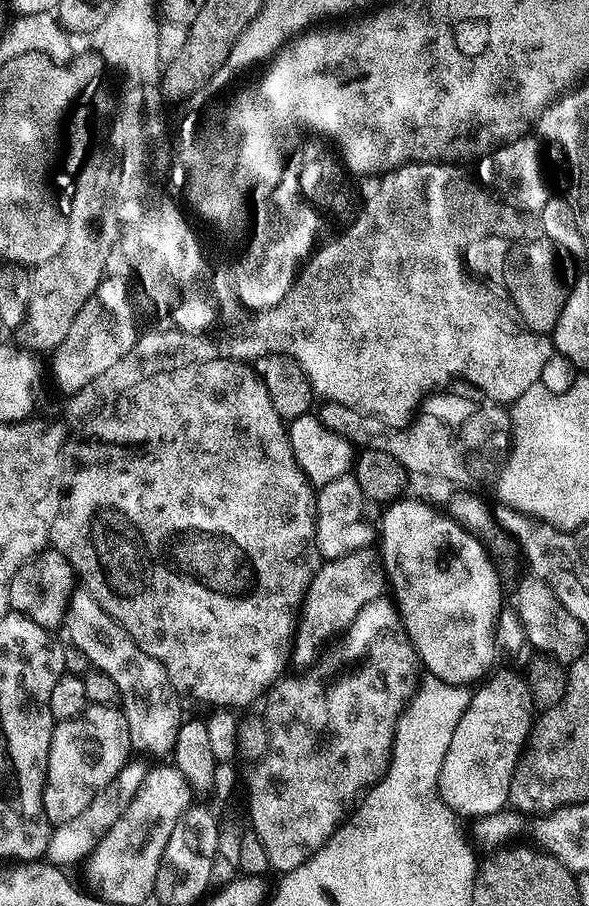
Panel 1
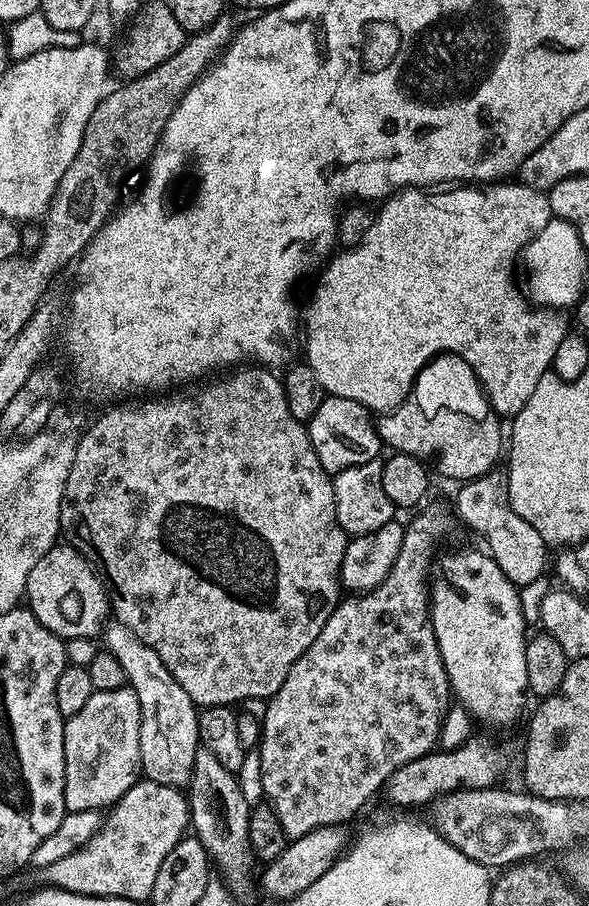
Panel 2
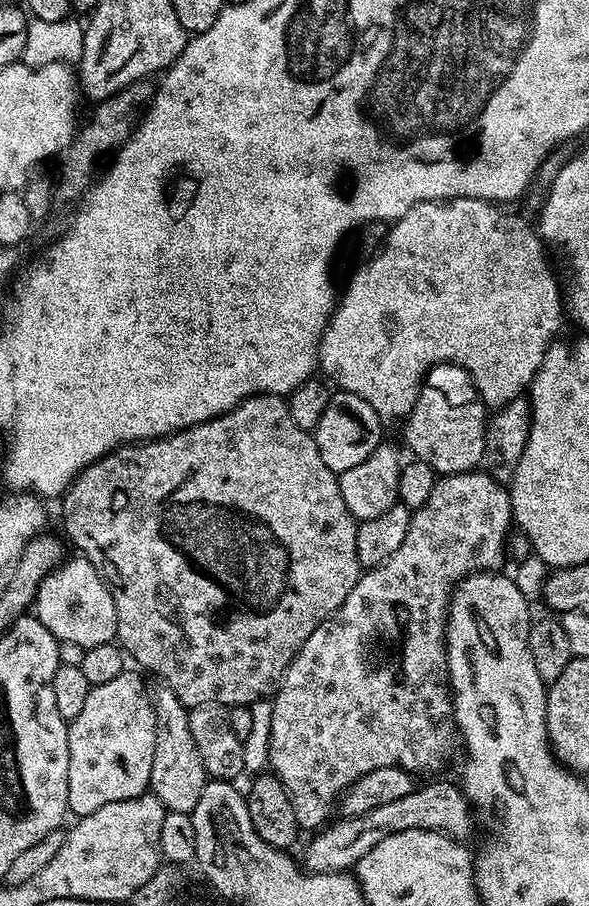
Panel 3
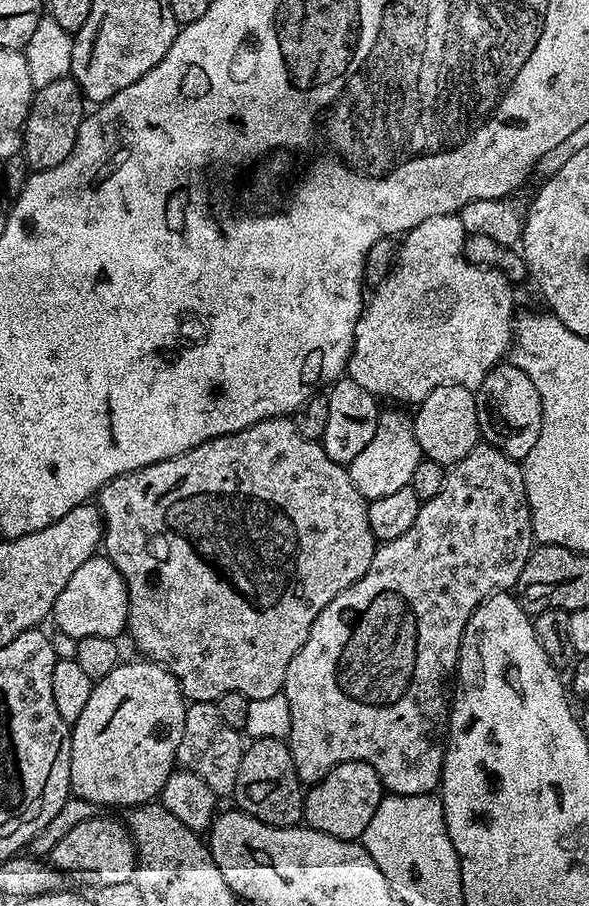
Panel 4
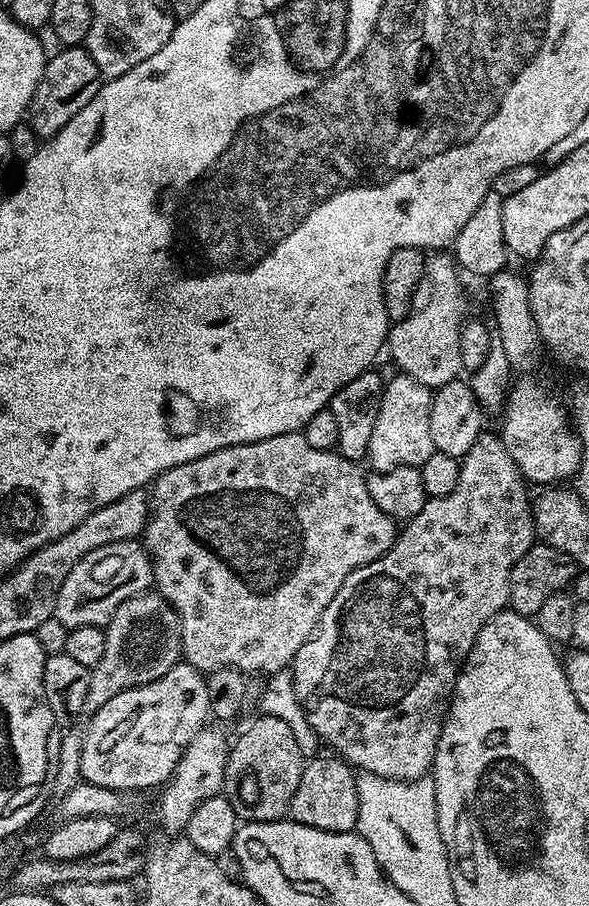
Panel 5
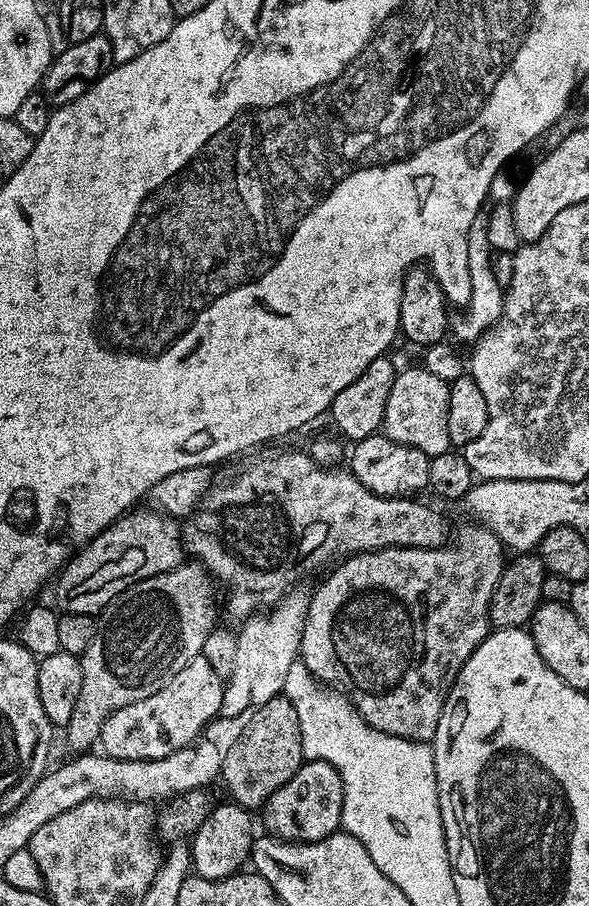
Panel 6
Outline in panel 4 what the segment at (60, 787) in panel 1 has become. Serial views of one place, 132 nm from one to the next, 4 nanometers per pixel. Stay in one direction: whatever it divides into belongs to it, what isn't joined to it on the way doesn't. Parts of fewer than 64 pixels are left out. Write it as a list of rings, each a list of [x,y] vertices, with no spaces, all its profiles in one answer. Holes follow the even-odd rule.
[[[121,662],[114,670],[110,670],[110,674],[99,677],[90,694],[90,702],[86,702],[86,710],[82,710],[82,718],[71,725],[70,782],[71,791],[79,799],[97,806],[147,804],[159,797],[166,778],[174,771],[176,751],[182,742],[189,705],[184,689],[171,671],[163,663],[148,663],[152,664]]]

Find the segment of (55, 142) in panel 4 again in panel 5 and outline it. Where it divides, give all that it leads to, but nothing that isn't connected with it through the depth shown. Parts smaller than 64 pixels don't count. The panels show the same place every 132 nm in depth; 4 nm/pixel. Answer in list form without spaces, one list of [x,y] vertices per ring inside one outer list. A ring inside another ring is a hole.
[[[63,47],[58,55],[45,61],[42,78],[29,104],[28,123],[42,138],[53,136],[93,100],[100,89],[102,77],[85,47]]]

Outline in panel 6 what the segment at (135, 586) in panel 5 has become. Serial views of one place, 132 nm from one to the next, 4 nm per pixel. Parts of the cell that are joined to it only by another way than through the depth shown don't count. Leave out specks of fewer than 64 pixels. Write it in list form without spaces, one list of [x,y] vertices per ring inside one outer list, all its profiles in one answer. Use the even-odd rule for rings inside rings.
[[[155,510],[140,511],[125,512],[107,530],[79,549],[64,565],[55,581],[57,584],[54,604],[61,613],[95,617],[131,584],[180,567],[181,525],[175,519]]]

